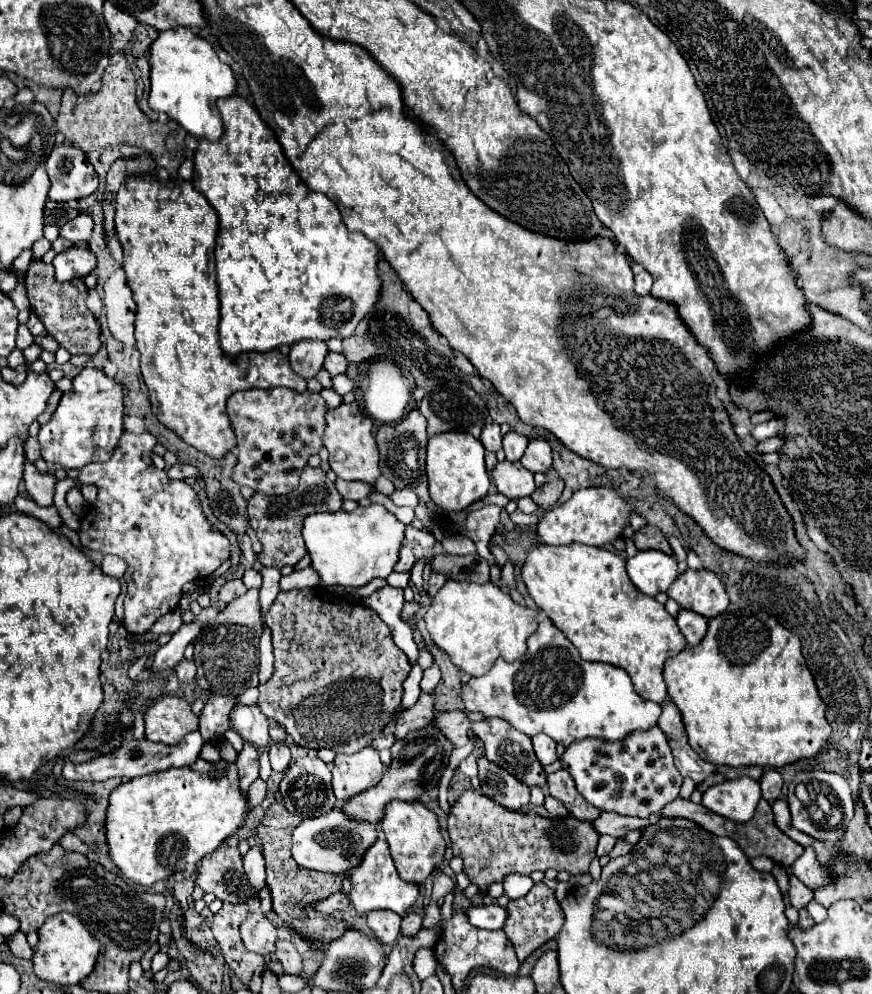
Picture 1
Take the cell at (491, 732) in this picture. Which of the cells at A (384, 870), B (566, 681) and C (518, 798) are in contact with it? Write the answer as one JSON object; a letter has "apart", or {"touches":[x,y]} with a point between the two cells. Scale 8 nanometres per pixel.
{"A":"apart","B":{"touches":[511,725]},"C":{"touches":[507,771]}}

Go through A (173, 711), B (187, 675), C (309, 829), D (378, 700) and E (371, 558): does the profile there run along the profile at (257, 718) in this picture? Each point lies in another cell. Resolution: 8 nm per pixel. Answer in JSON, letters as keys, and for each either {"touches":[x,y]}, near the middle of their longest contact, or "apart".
{"A":"apart","B":"apart","C":"apart","D":{"touches":[262,711]},"E":"apart"}

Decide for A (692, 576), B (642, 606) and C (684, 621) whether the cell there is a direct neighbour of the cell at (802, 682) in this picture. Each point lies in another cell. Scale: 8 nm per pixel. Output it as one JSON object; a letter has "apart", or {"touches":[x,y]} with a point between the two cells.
{"A":{"touches":[716,615]},"B":{"touches":[662,671]},"C":{"touches":[702,637]}}

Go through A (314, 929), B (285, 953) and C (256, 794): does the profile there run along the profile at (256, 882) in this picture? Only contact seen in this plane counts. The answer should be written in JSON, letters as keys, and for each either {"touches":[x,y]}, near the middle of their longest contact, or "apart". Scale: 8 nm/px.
{"A":{"touches":[264,863]},"B":"apart","C":"apart"}

